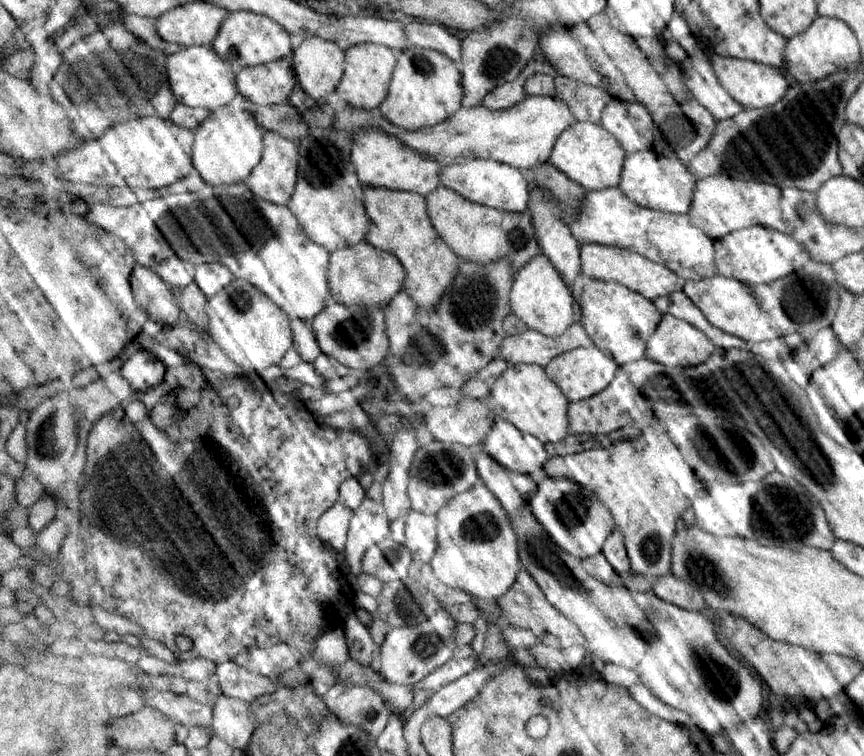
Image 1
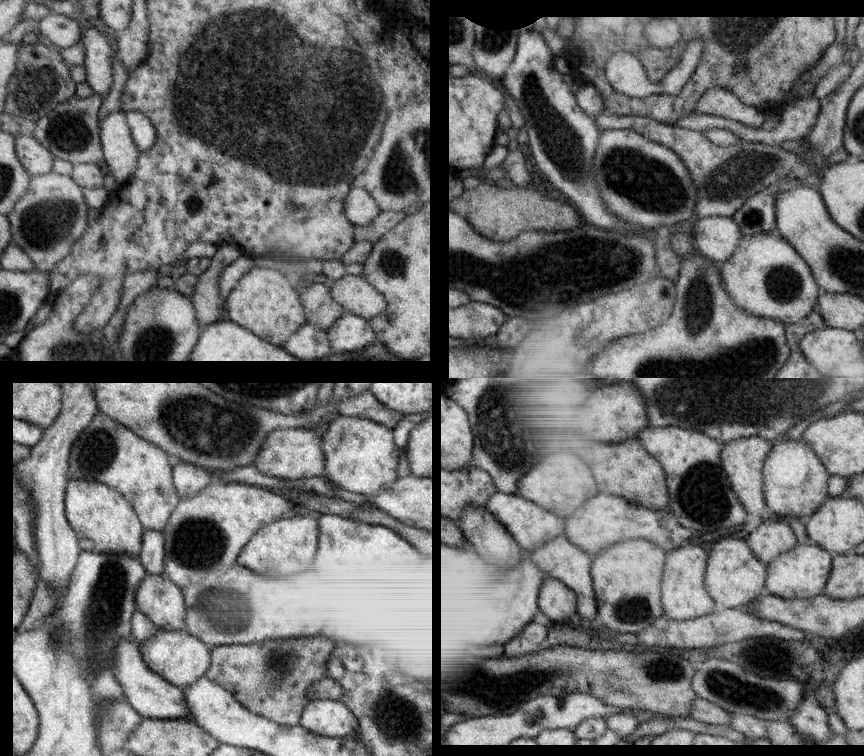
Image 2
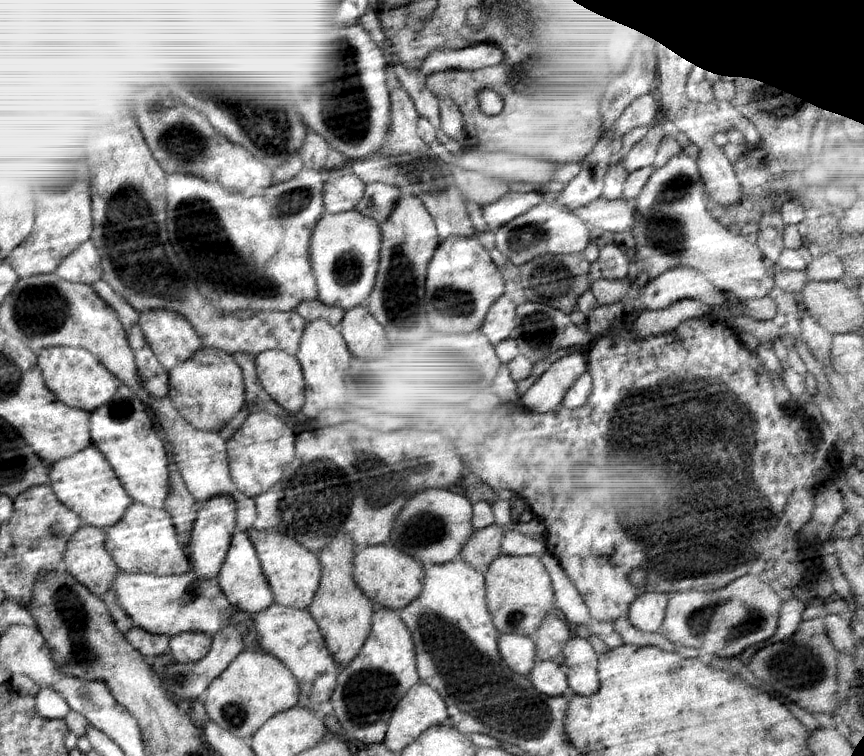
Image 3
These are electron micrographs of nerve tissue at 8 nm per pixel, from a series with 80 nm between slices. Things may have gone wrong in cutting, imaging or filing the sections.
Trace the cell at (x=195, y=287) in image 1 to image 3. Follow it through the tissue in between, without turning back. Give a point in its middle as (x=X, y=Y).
(x=549, y=636)

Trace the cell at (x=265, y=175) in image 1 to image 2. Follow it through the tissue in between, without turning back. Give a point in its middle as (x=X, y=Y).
(x=740, y=461)

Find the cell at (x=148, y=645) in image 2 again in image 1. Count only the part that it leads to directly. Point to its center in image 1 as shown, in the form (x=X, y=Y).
(x=843, y=201)

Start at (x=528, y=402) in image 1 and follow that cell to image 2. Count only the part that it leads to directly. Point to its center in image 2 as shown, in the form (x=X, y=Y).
(x=833, y=353)

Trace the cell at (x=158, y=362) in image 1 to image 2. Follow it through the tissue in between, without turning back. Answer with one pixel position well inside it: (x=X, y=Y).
(x=358, y=209)

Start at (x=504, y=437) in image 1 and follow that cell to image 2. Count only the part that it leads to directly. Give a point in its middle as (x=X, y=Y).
(x=845, y=311)

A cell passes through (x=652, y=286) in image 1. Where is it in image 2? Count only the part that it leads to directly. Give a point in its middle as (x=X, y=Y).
(x=418, y=502)

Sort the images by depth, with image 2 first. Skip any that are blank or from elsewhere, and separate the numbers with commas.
2, 3, 1

